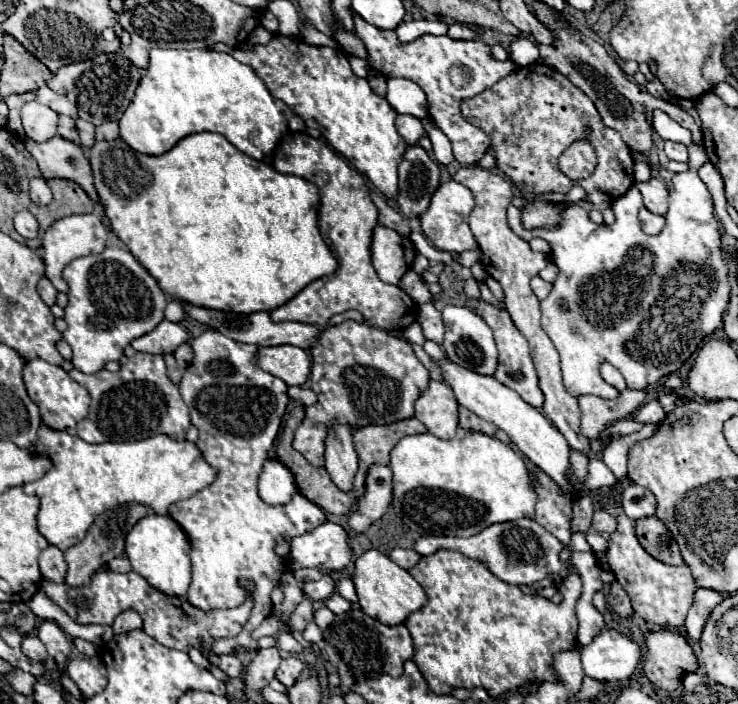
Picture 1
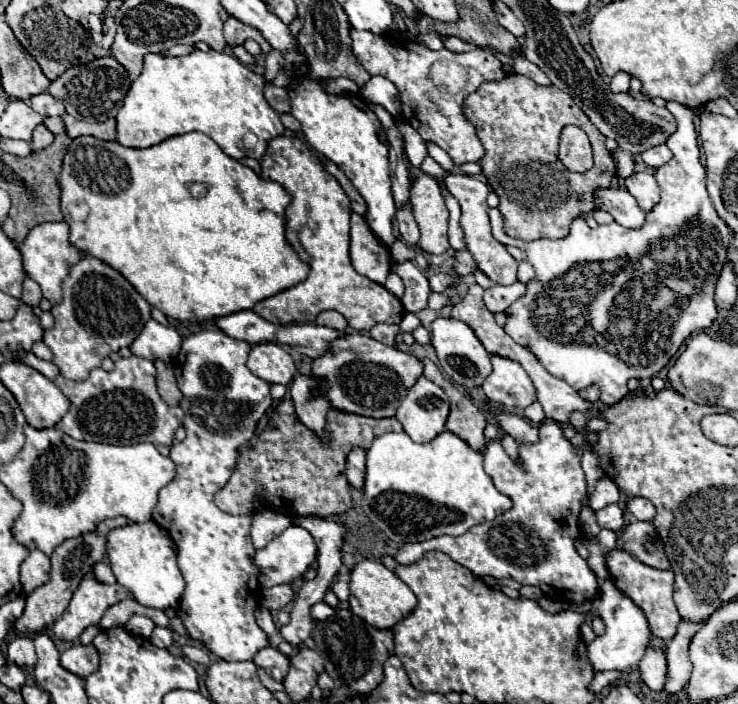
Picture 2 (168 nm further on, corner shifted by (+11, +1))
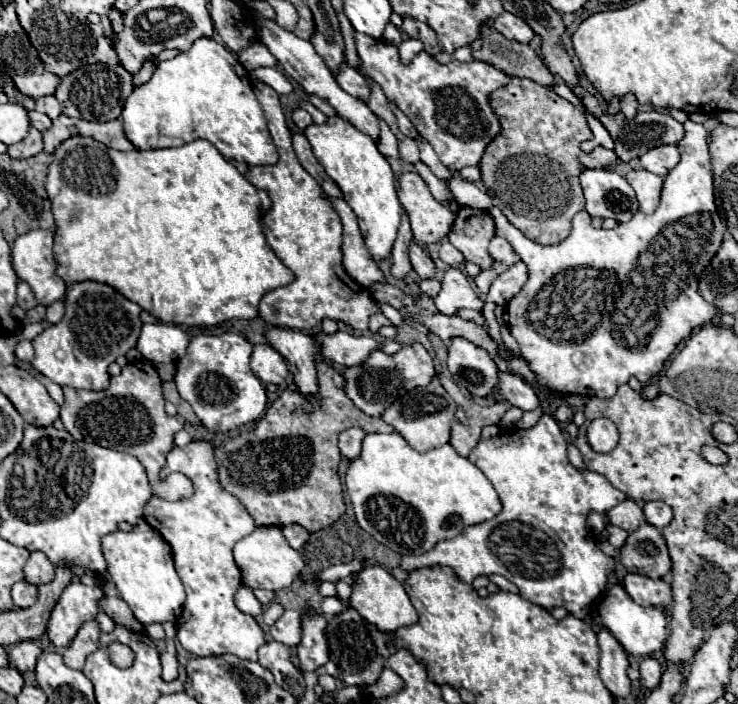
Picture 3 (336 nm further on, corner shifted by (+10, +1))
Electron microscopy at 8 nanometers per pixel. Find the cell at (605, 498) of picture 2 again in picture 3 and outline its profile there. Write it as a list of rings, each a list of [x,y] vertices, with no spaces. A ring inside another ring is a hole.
[[[542,414],[536,426],[528,430],[510,430],[502,432],[490,440],[480,440],[474,450],[468,454],[468,460],[476,464],[484,476],[492,482],[494,490],[500,496],[502,512],[488,522],[468,526],[456,538],[438,542],[438,546],[418,558],[406,556],[402,560],[404,570],[412,568],[430,568],[430,566],[448,566],[454,570],[456,578],[470,584],[476,576],[500,574],[518,586],[520,596],[532,604],[552,610],[556,606],[566,608],[572,616],[580,620],[590,620],[594,614],[596,602],[604,596],[610,584],[610,576],[616,570],[614,558],[606,556],[598,546],[594,536],[586,526],[586,516],[594,510],[602,516],[608,514],[618,502],[626,498],[624,492],[614,488],[602,474],[590,470],[578,470],[570,464],[566,454],[566,438],[556,424],[552,414]]]

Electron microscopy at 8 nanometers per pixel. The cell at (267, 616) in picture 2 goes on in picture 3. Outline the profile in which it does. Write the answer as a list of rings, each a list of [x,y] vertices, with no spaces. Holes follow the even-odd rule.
[[[242,584],[242,586],[236,590],[234,602],[236,602],[238,610],[242,610],[244,614],[258,616],[258,614],[262,612],[262,604],[256,600],[256,596],[252,594],[252,590],[250,590],[246,584]]]

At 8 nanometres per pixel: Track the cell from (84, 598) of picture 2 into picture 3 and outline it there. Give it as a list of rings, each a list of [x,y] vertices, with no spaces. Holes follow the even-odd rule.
[[[70,582],[64,588],[46,628],[46,634],[56,648],[68,646],[82,622],[96,618],[100,612],[98,598],[102,598],[102,594],[100,586],[84,586],[82,582]]]

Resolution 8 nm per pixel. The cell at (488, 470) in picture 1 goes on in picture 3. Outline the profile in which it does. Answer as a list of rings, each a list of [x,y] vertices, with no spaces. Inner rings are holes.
[[[398,432],[366,434],[360,456],[348,462],[346,492],[350,496],[358,526],[376,542],[388,546],[400,556],[426,554],[438,542],[458,536],[466,526],[492,520],[502,510],[500,498],[490,480],[468,458],[458,456],[450,444],[434,448],[426,454],[418,454]]]

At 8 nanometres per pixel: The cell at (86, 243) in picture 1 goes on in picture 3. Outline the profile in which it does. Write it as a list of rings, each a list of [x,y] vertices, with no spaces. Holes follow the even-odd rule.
[[[32,230],[30,234],[22,234],[22,238],[14,240],[12,256],[10,256],[16,276],[32,288],[36,302],[42,306],[50,306],[52,302],[64,298],[64,294],[66,294],[66,284],[54,272],[56,262],[52,256],[52,240],[54,240],[54,236],[50,230]]]

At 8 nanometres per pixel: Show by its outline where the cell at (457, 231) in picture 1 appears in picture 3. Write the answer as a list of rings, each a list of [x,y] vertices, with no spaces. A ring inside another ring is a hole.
[[[404,172],[398,178],[398,200],[410,218],[416,242],[432,244],[450,232],[456,216],[434,202],[434,196],[416,172]]]

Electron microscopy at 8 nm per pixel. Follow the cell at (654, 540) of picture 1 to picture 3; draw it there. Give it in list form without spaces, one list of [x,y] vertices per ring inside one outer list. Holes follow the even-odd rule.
[[[642,524],[628,536],[620,548],[620,562],[628,572],[638,572],[654,580],[666,576],[672,568],[664,536],[650,524]]]

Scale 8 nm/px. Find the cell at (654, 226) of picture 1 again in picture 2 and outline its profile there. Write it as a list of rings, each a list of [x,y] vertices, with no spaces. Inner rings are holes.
[[[601,188],[595,194],[597,208],[607,210],[621,226],[641,228],[645,224],[645,212],[637,206],[635,198],[619,188]]]

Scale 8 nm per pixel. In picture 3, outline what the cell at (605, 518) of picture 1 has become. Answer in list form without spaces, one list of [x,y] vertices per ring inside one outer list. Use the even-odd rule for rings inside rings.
[[[626,498],[624,502],[620,502],[618,506],[614,506],[608,512],[608,522],[614,522],[616,526],[624,528],[626,532],[634,532],[644,520],[646,518],[644,518],[642,506],[636,504],[634,500],[630,500],[630,498]]]

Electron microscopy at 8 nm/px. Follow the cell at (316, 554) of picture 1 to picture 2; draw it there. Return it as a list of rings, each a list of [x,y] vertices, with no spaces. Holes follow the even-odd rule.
[[[289,526],[267,548],[255,554],[255,562],[261,570],[261,586],[271,588],[275,584],[291,584],[303,576],[315,562],[317,546],[309,530],[301,526]]]

